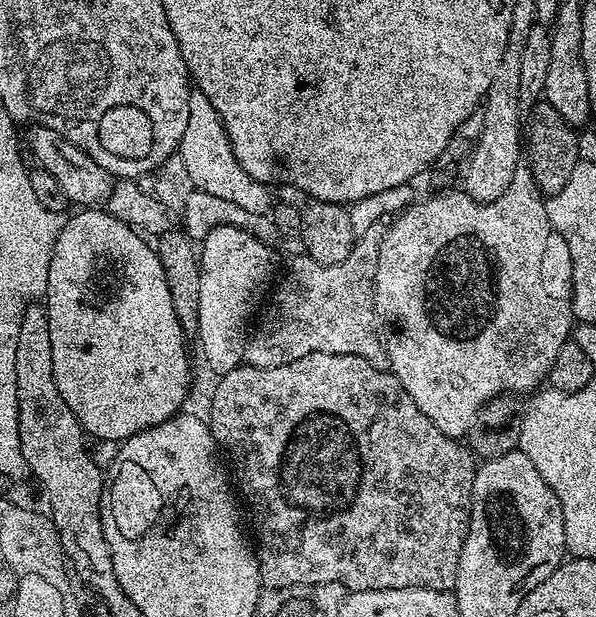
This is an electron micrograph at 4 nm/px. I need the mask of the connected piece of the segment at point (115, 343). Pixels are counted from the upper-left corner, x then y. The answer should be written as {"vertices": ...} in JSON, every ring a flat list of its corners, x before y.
{"vertices":[[84,208,73,218,69,217,64,223,62,232,52,249,50,272,48,273,48,292,46,309,50,324,50,352,54,356,54,384,58,392,62,392,62,400,70,404,70,412,80,421,85,435,93,439,114,440,121,443,124,439,134,436,151,426,162,424,176,414,181,413,184,401,188,398,188,385,192,382,192,370,188,367,188,346,186,335,178,324,178,316,174,316,174,304,170,304,170,288,166,288,166,275,162,272,162,264,158,260,155,249,149,239,141,231,133,229,108,214,104,208]]}

